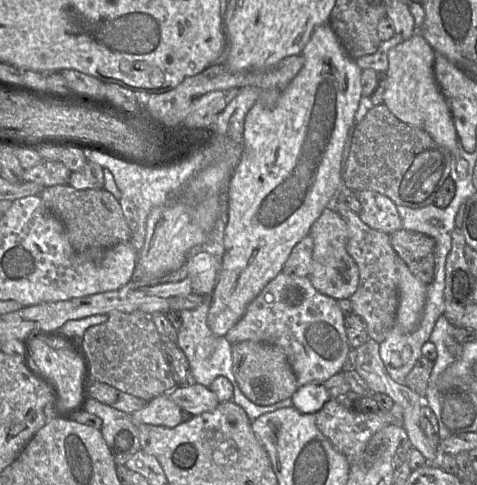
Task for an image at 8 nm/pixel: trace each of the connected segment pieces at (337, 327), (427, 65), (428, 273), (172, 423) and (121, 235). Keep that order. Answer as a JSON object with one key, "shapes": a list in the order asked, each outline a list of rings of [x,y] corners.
{"shapes":[[[[280,272],[250,302],[242,318],[227,332],[231,344],[256,341],[280,347],[289,360],[298,386],[324,383],[342,370],[350,351],[345,316],[337,300],[315,289],[309,277]]],[[[418,30],[411,38],[391,48],[388,52],[388,60],[384,104],[400,121],[424,130],[454,157],[458,135],[446,99],[435,79],[434,49]]],[[[400,229],[390,235],[390,244],[412,274],[428,285],[435,271],[435,240],[425,234]]],[[[159,395],[131,414],[136,425],[150,424],[174,428],[183,423],[183,410],[167,395]]],[[[68,184],[55,185],[45,187],[39,196],[47,209],[61,221],[71,246],[82,256],[101,255],[105,250],[131,239],[132,231],[125,220],[120,203],[105,189],[77,190]]]]}

